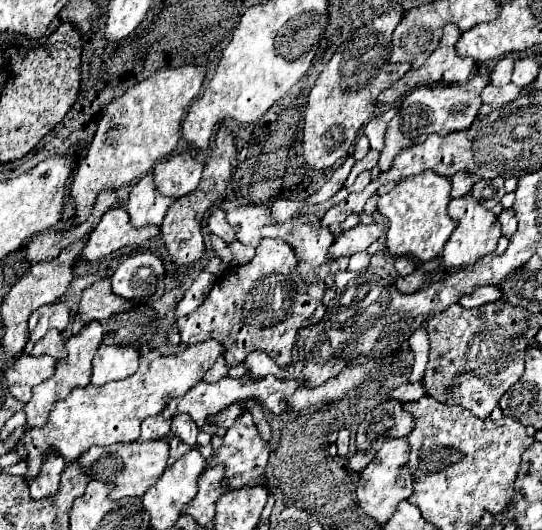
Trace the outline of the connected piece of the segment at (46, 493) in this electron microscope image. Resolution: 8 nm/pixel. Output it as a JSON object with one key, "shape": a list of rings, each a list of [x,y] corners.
{"shape":[[[47,458],[47,462],[43,464],[43,474],[39,474],[39,478],[35,482],[31,482],[31,486],[29,486],[31,498],[43,500],[43,498],[55,496],[59,490],[59,480],[61,480],[63,468],[65,468],[63,458]]]}

